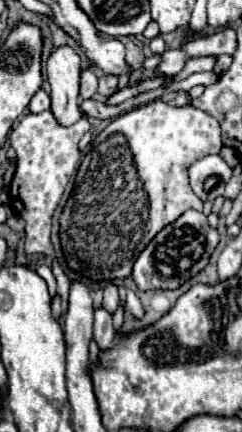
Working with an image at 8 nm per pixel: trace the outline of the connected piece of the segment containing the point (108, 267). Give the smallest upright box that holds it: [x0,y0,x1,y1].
[60,99,222,281]

